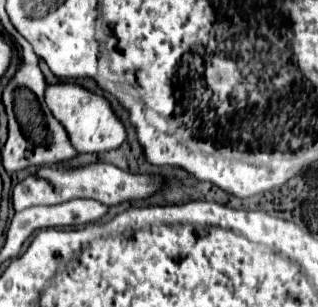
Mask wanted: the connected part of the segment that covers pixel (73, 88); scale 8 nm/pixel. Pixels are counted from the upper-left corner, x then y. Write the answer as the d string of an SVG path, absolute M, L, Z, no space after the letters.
M59 82L45 90L45 102L47 102L49 110L53 112L53 116L63 124L65 132L69 134L71 146L77 152L99 154L99 152L115 150L123 144L125 128L119 122L119 118L111 112L111 106L103 96L91 94L89 90L85 90L77 84L71 84L71 82Z

